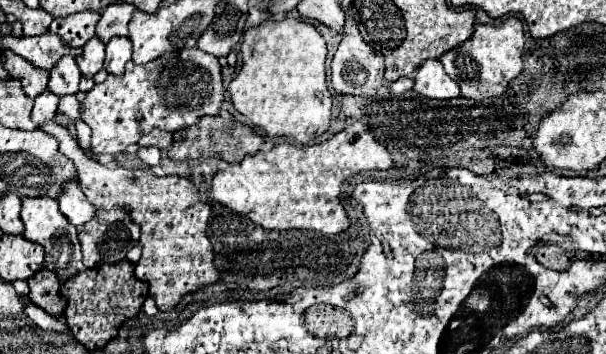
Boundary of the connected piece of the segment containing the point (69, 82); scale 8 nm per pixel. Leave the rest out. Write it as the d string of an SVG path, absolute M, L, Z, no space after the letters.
M62 57L60 65L50 71L50 83L48 91L56 93L58 97L62 95L76 95L78 93L78 83L80 83L80 69L72 57Z

